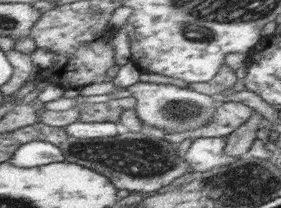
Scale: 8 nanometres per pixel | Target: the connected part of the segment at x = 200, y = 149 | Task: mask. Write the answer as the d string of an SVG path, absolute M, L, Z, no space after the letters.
M226 136L216 138L196 138L182 157L193 172L202 172L221 165L230 165L236 157L224 154Z

